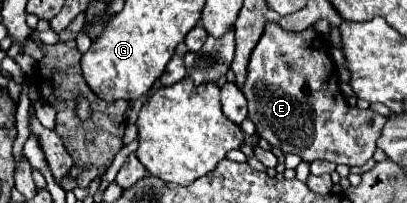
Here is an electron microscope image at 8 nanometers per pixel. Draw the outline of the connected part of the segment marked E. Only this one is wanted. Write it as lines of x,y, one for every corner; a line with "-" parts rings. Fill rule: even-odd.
268,23
264,29
264,35
260,37
258,45
254,47
248,63
246,81
242,87
242,93
248,101
248,119
256,125
256,133
266,139
272,147
280,147
282,153
294,153
302,161
312,163
316,159
332,161
332,163
344,163
348,167
352,165
364,165
368,159
372,159
376,149
376,139
380,137
380,131
386,123
386,117
370,111
370,109
354,109
346,103
338,89
338,75
334,69
332,59
328,57
324,39
318,31
308,27
302,33
290,33
284,31
280,25
-
304,65
314,67
310,69
314,75
300,75
304,73

